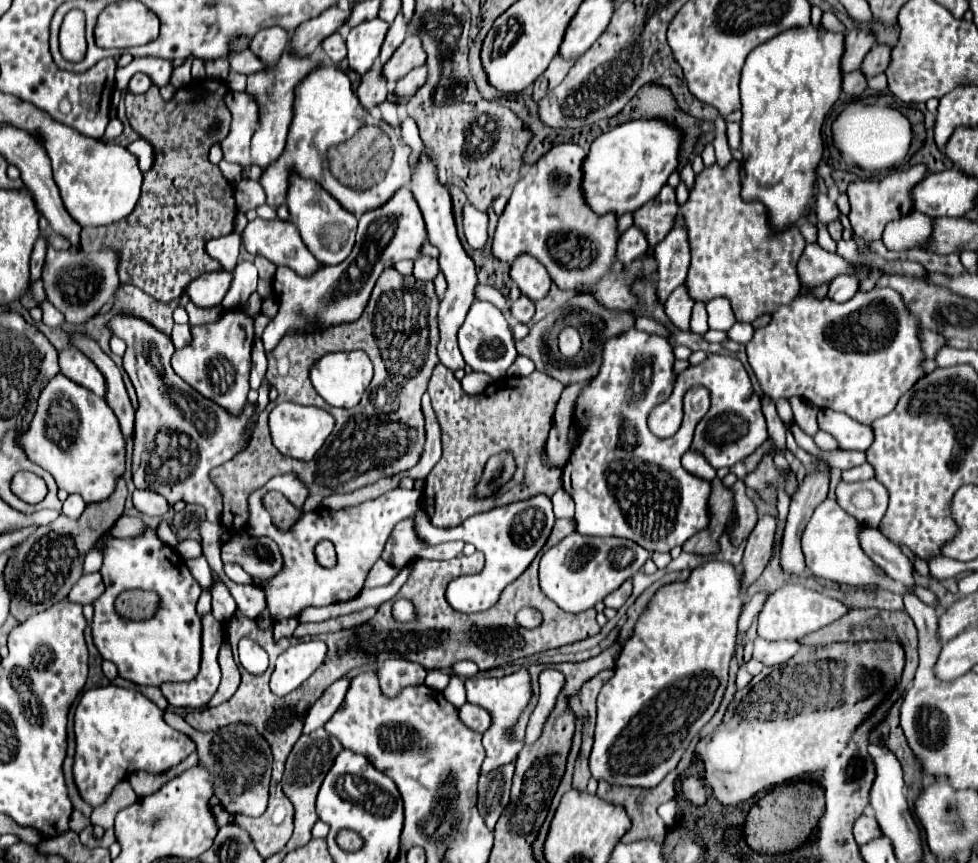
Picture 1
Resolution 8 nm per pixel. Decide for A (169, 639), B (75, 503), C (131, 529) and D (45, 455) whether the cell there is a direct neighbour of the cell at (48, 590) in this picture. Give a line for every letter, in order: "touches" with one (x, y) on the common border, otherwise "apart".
A: touches (100, 536)
B: touches (72, 517)
C: touches (116, 521)
D: touches (108, 495)

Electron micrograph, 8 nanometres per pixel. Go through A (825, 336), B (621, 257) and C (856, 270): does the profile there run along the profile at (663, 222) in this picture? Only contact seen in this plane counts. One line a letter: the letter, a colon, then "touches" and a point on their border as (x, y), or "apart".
A: touches (787, 303)
B: touches (643, 234)
C: touches (796, 269)

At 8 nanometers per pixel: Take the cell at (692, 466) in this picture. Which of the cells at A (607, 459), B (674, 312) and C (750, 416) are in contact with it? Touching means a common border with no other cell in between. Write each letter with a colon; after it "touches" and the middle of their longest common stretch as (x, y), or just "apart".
A: touches (691, 472)
B: apart
C: touches (704, 458)

